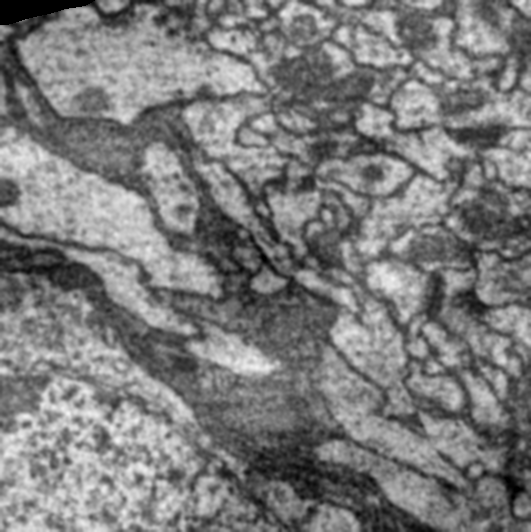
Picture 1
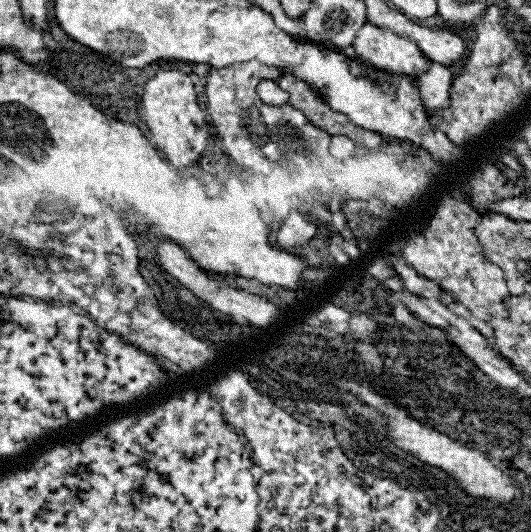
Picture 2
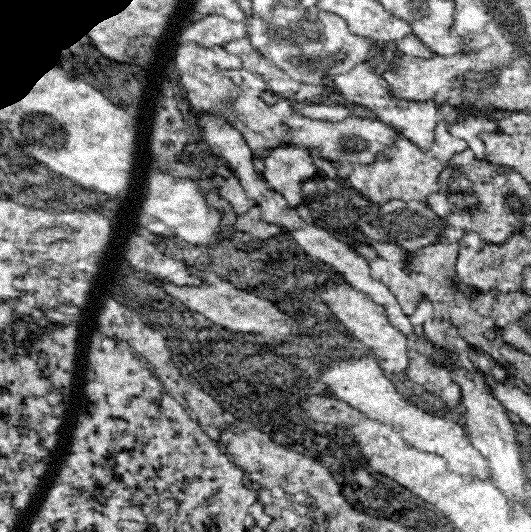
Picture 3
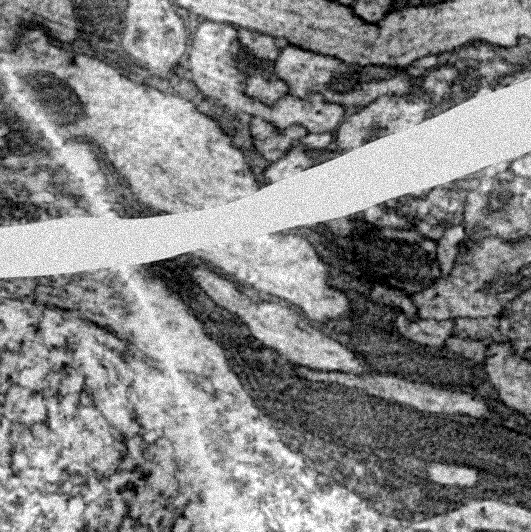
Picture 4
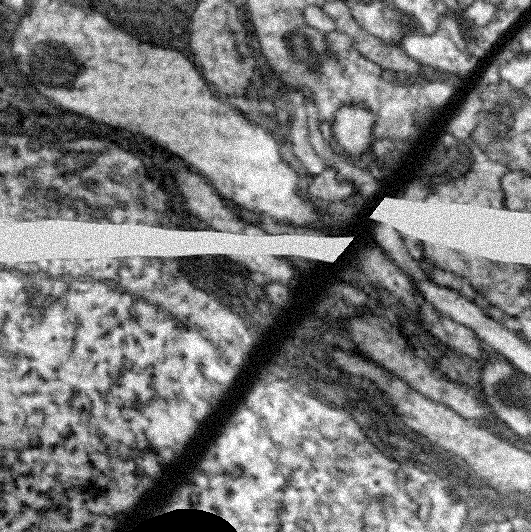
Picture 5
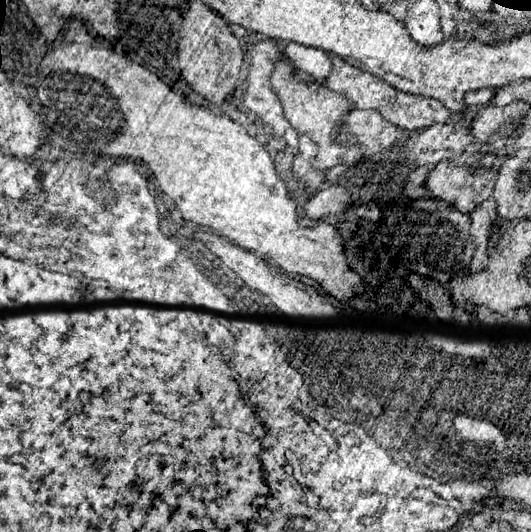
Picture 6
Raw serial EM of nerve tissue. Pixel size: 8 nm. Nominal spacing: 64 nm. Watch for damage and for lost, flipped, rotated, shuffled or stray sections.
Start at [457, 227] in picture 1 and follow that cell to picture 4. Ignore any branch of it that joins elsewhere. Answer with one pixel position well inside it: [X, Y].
[509, 208]

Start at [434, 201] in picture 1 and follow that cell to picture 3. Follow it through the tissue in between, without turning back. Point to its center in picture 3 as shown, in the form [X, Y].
[404, 173]

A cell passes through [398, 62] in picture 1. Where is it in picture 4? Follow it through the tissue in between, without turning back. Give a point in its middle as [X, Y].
[372, 3]

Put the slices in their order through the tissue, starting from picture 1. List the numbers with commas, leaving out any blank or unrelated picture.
1, 3, 5, 2, 6, 4

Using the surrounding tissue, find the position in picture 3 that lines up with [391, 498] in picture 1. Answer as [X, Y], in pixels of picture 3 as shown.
[365, 459]

